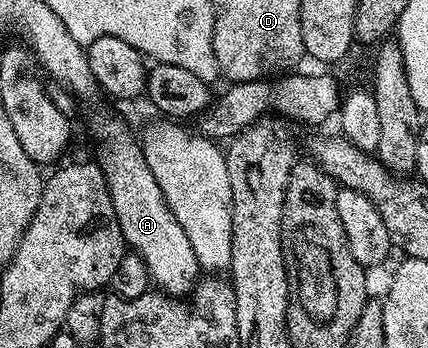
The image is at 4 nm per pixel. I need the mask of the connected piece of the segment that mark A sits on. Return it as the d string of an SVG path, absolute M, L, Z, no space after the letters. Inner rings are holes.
M107 119L95 127L95 135L100 139L97 162L109 189L109 197L113 197L113 213L117 213L117 225L121 225L123 242L134 254L145 261L151 274L152 284L168 297L187 297L200 278L201 268L193 253L193 245L189 245L189 237L185 237L185 229L177 222L177 217L169 209L165 197L161 193L161 185L157 185L157 177L153 177L153 169L149 169L149 161L145 161L145 153L140 140L131 136L131 131L119 119Z

